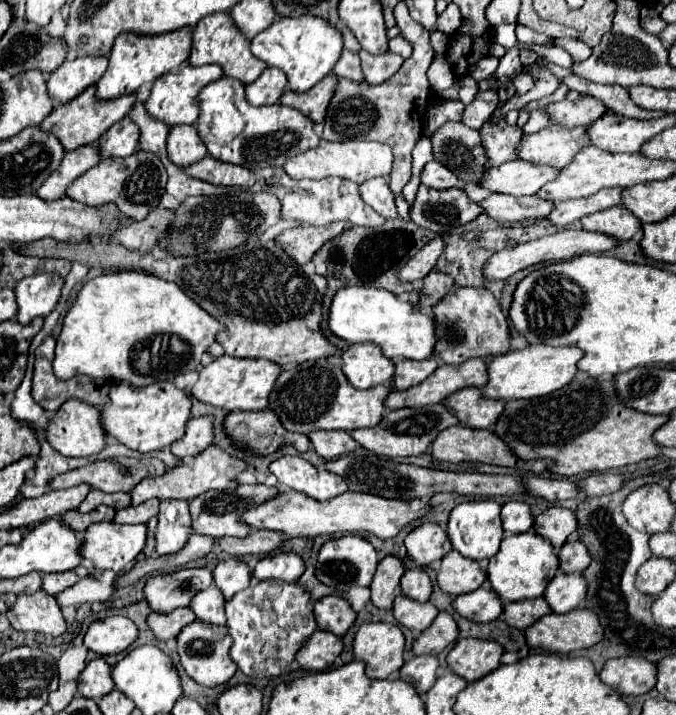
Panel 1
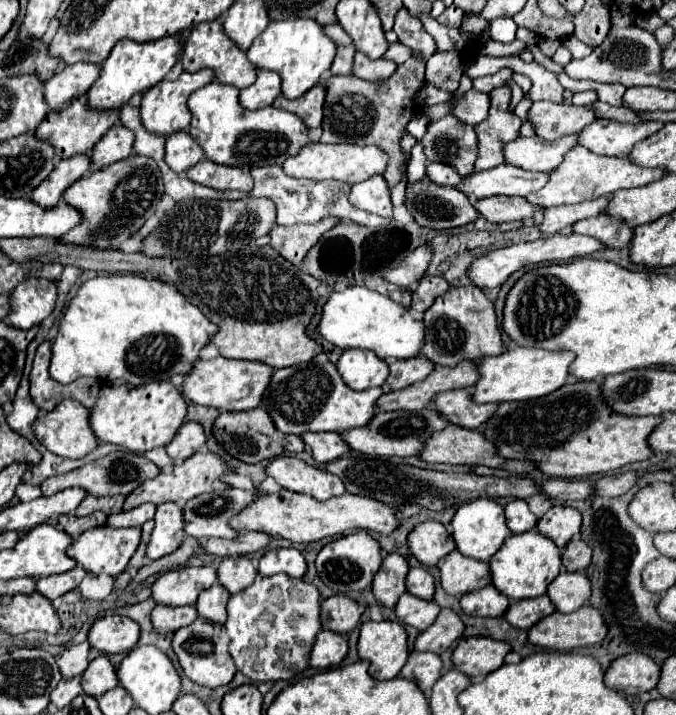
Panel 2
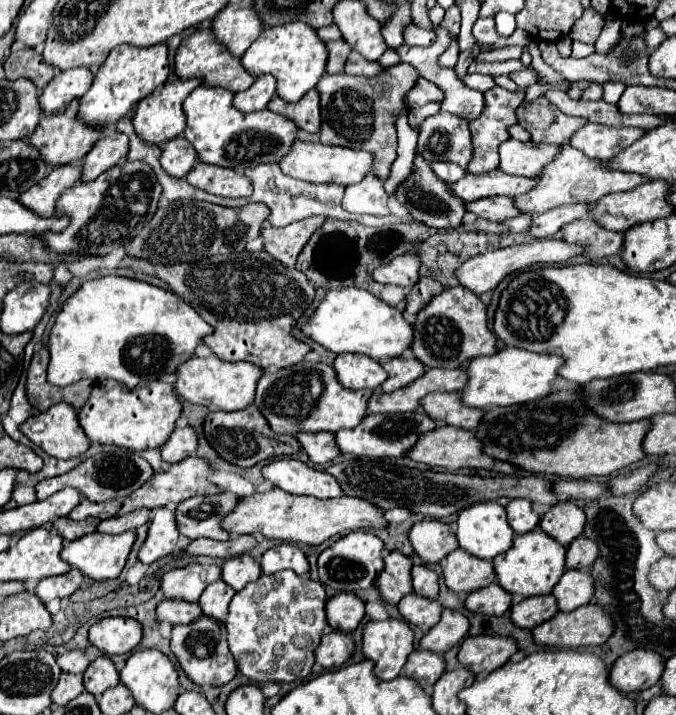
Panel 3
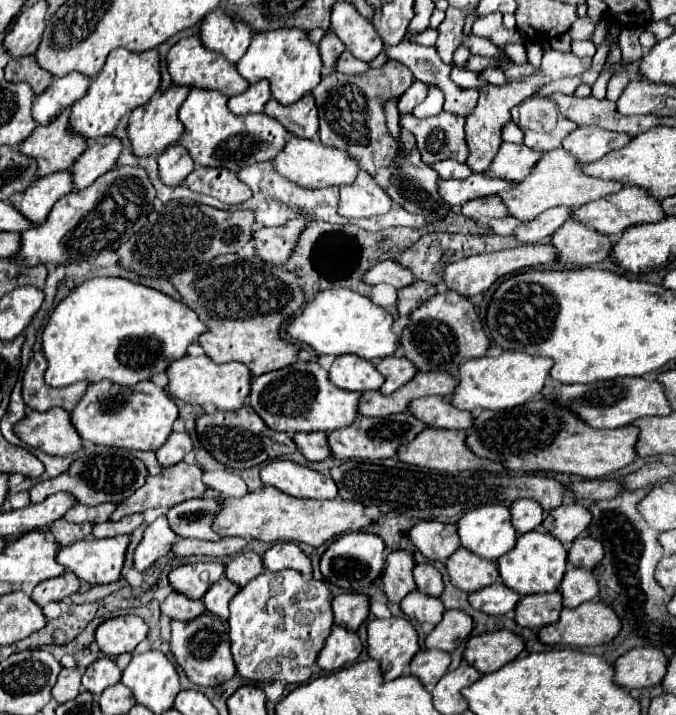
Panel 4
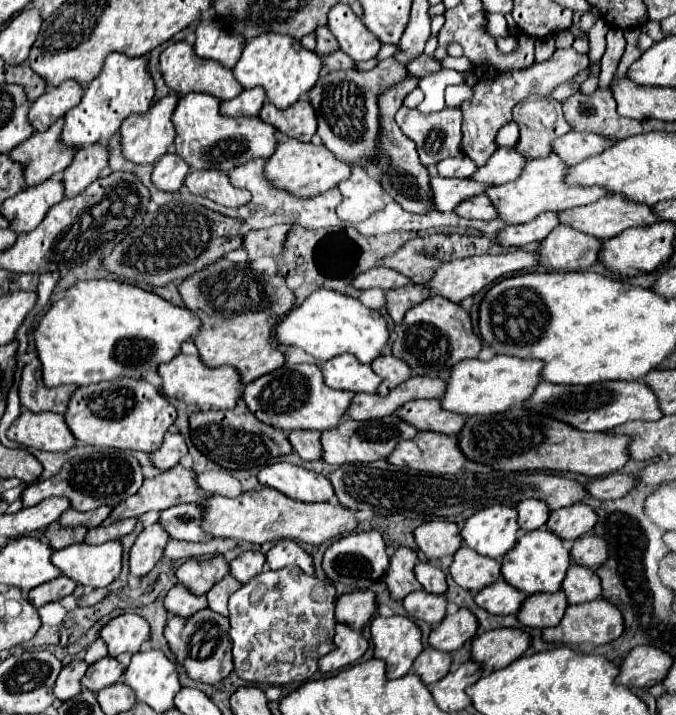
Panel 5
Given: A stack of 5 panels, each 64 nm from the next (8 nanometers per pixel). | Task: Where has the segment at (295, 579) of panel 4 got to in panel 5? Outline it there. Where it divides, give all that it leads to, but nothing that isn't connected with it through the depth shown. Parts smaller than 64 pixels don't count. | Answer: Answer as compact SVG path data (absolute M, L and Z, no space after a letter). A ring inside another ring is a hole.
M296 566L254 576L230 598L234 672L246 682L276 686L308 680L318 670L318 658L332 650L334 600L332 582L308 576Z

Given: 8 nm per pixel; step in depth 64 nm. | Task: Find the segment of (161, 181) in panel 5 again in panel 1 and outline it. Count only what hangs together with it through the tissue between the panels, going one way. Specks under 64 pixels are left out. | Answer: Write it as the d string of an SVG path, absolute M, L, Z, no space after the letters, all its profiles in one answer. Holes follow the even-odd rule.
M172 126L168 134L168 156L174 164L186 168L200 158L204 158L208 150L200 142L200 134L196 134L196 126Z

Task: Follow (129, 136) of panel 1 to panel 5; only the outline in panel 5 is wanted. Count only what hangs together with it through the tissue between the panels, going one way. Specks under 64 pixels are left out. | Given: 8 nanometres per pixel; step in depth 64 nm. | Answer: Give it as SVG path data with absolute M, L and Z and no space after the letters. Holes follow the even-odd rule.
M96 142L96 146L82 146L62 178L66 186L66 196L72 198L88 188L100 176L100 172L108 168L108 156L110 148L106 144Z

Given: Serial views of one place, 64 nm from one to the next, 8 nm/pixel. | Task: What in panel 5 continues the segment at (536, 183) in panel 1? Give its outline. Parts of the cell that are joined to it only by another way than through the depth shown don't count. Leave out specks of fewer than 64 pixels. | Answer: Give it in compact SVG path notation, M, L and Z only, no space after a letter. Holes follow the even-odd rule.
M434 176L430 180L430 186L432 186L434 206L440 212L452 212L464 198L484 194L488 188L472 178L460 180L460 178L442 178L442 176Z

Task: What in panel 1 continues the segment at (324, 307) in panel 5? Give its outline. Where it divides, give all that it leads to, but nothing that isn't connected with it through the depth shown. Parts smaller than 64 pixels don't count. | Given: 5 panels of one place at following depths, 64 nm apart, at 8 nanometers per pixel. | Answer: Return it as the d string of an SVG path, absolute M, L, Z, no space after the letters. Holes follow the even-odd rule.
M348 286L336 292L330 306L330 330L350 344L376 342L392 360L422 360L436 354L436 320L432 314L422 314L410 302L398 300L392 292L372 286Z

